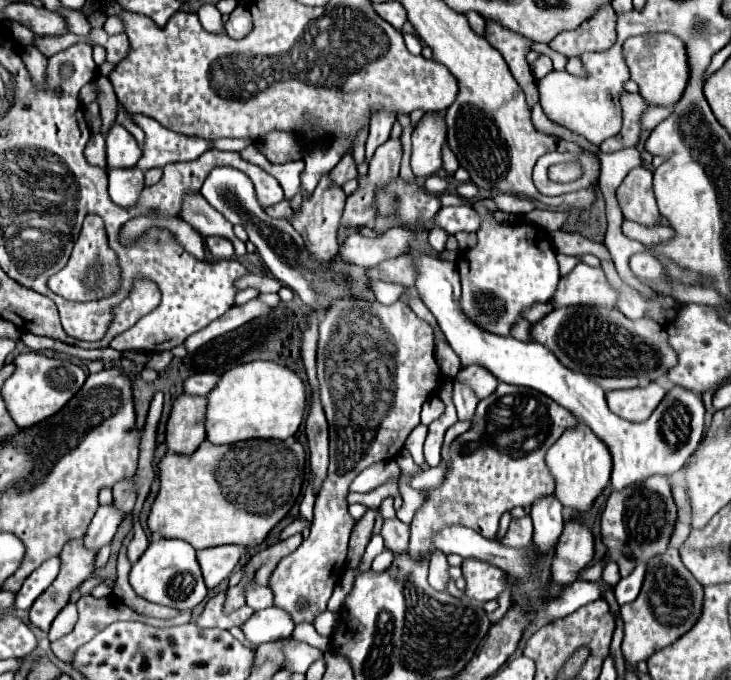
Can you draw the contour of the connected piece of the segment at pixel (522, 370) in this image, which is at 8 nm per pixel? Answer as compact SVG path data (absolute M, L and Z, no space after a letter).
M412 248L408 250L408 254L416 258L416 266L418 266L416 288L422 296L422 302L438 320L452 350L460 356L462 368L476 364L492 372L492 376L496 376L500 382L534 388L550 396L554 402L562 404L564 408L568 408L576 418L584 420L594 430L594 434L600 436L610 448L612 462L614 462L612 480L610 480L612 490L620 492L622 488L642 484L642 480L648 480L650 476L656 476L656 474L672 476L686 468L688 458L698 448L702 432L704 432L706 408L698 394L686 388L674 386L646 422L622 424L622 418L610 412L604 390L596 382L586 378L584 374L572 372L566 366L562 366L556 360L556 356L542 344L538 342L528 344L510 336L508 338L494 336L490 332L480 330L476 324L470 324L470 320L460 312L460 304L458 304L460 278L458 278L458 268L454 262L438 260Z

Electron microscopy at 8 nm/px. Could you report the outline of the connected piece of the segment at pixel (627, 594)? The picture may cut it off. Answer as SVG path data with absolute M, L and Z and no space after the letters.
M640 564L632 570L632 574L628 578L622 578L618 588L614 588L614 594L616 594L616 600L618 604L628 604L628 602L634 602L640 588L642 588L642 582L644 582L644 576L646 576L646 566Z

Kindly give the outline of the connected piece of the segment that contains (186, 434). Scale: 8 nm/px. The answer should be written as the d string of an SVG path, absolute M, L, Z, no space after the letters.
M178 396L166 426L168 452L192 454L206 440L206 398L204 396Z

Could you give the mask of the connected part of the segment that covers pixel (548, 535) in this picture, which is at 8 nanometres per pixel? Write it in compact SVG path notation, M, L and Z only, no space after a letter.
M546 494L532 504L530 518L534 522L534 548L548 552L556 544L564 528L562 504L554 500L554 494Z

